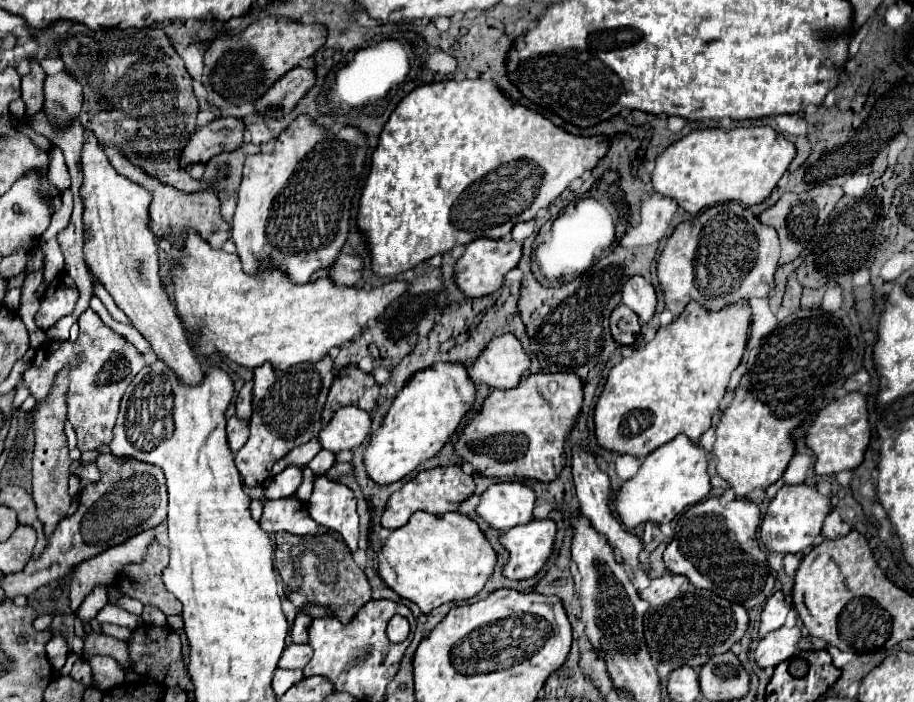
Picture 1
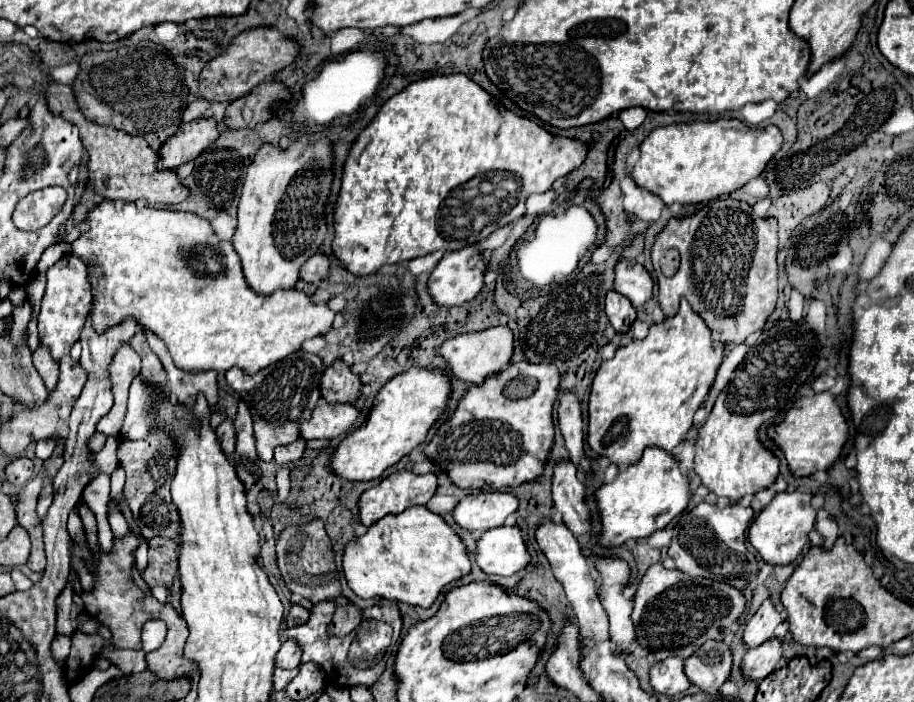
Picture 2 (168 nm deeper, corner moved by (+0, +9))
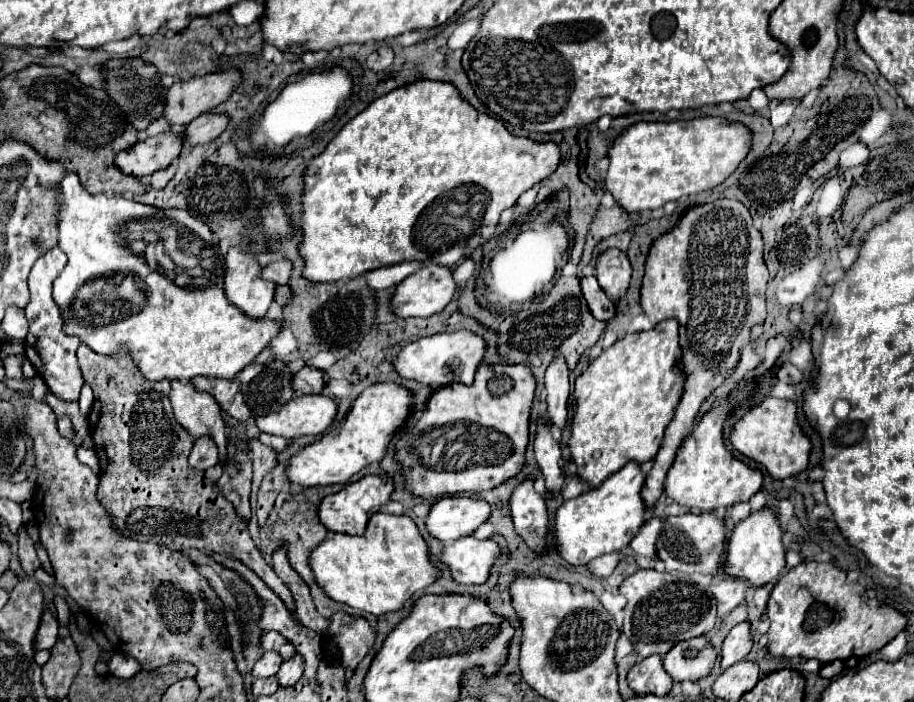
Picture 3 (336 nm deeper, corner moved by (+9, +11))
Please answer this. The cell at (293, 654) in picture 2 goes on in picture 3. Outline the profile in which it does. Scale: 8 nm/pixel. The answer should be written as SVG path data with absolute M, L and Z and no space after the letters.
M265 652L265 654L255 662L251 674L253 674L255 678L275 676L277 670L279 670L279 666L281 666L281 662L283 662L283 660L281 660L279 654L275 654L275 652Z

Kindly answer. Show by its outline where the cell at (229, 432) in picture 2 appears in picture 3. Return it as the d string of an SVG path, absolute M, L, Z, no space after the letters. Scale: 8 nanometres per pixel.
M201 438L193 444L193 450L189 454L189 466L195 470L207 470L217 464L217 446L211 438Z

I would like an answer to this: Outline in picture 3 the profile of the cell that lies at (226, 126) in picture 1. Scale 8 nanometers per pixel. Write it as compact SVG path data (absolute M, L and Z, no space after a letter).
M165 132L151 136L145 142L137 142L125 152L119 152L115 162L123 174L141 178L167 168L171 162L179 158L181 148L181 132Z

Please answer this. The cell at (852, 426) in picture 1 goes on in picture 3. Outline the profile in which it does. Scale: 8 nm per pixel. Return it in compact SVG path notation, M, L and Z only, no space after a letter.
M765 398L761 404L753 406L745 416L741 416L731 434L729 434L731 446L741 452L743 456L751 458L753 462L765 466L771 478L783 480L789 476L797 476L807 468L811 442L807 436L799 430L797 424L797 404L791 400L779 400L779 398Z

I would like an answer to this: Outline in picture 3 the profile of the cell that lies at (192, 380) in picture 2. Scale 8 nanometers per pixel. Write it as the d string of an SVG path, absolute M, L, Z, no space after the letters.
M171 382L171 404L177 422L195 438L209 436L219 450L219 464L227 462L229 438L215 398L207 392L197 392L191 382Z

